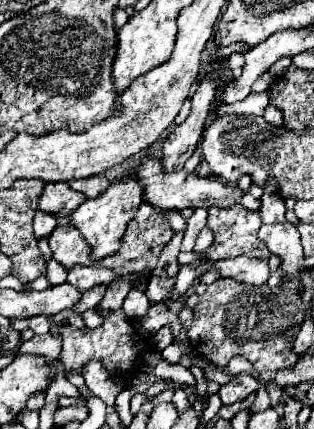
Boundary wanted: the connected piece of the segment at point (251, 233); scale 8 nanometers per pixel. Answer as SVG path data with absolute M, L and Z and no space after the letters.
M239 204L229 208L209 206L207 208L207 226L213 230L215 240L205 252L207 260L251 256L267 260L269 250L257 240L259 230L259 212L247 210Z

